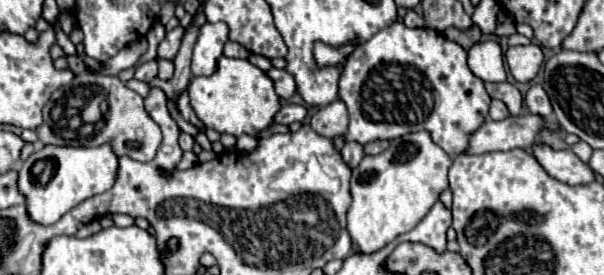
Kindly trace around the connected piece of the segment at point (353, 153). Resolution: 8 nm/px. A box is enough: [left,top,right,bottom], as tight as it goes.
[340,143,364,169]

